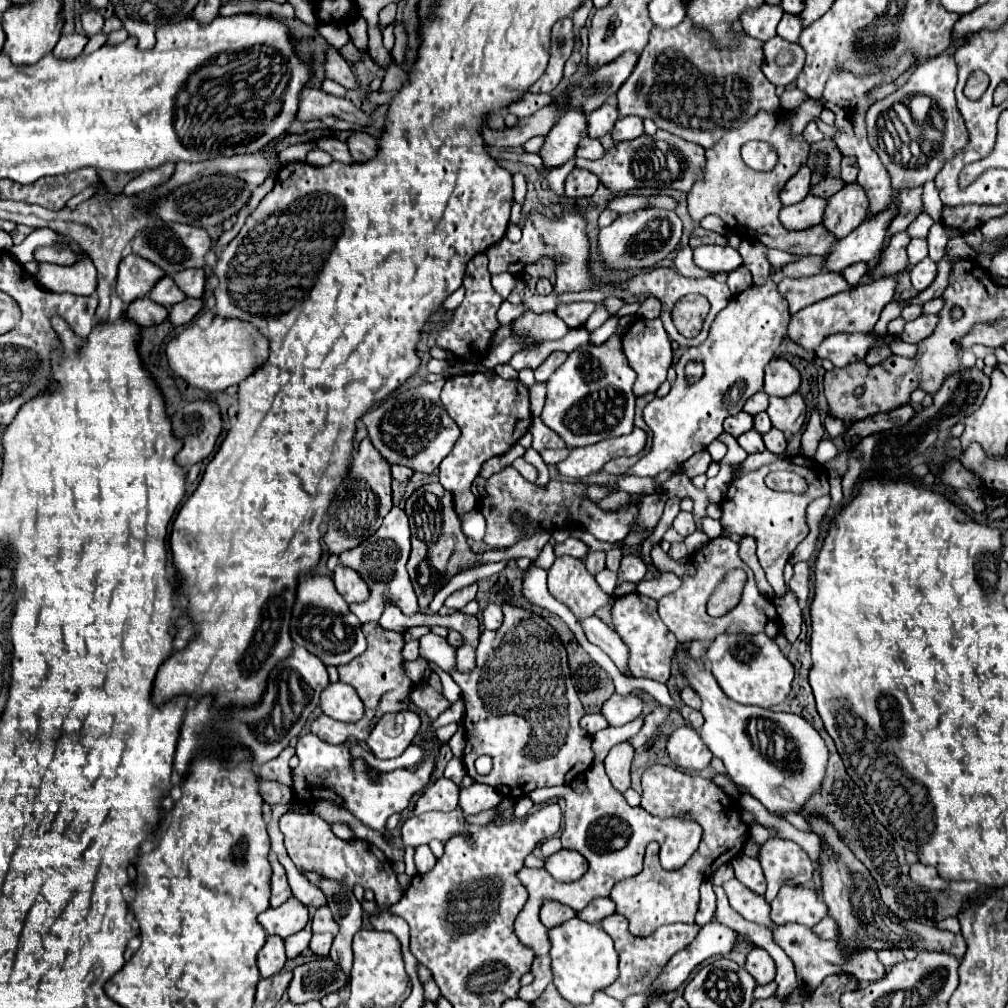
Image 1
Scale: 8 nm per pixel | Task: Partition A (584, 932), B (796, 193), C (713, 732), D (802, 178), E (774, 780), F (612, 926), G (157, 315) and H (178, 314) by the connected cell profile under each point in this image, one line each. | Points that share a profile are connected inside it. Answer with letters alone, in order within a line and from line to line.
A
B D
C E
F
G
H

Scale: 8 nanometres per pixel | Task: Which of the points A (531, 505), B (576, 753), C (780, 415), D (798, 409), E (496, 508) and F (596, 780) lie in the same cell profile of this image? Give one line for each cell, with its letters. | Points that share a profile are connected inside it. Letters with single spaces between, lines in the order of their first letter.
A E
B
C D
F

